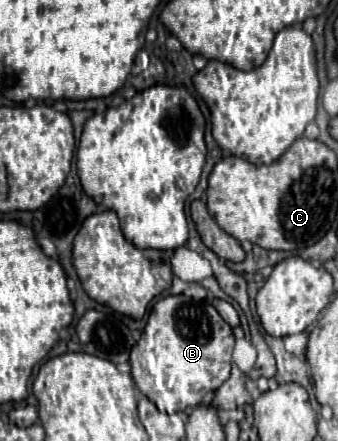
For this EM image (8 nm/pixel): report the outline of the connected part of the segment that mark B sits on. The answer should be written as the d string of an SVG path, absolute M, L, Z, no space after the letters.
M167 295L153 305L141 339L131 349L131 377L157 409L169 415L185 411L187 407L201 405L205 393L217 391L229 379L233 347L233 329L209 301Z

